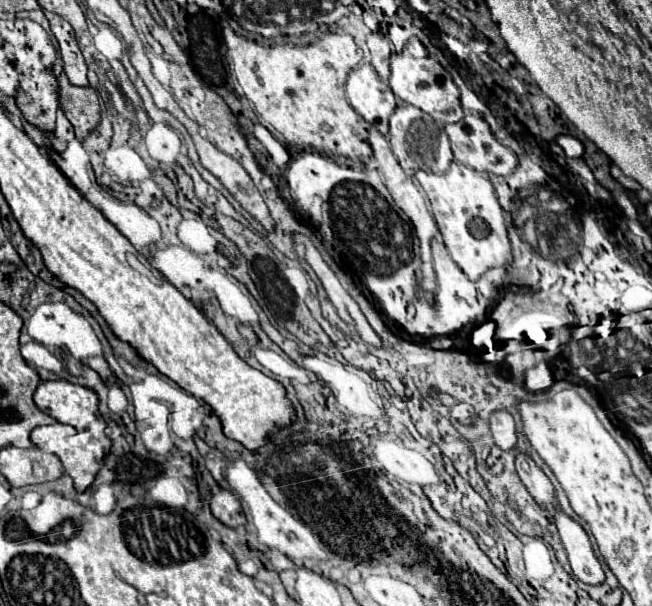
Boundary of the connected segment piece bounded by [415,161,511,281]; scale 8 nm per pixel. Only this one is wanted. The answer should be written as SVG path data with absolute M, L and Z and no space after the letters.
M453 161L449 171L443 175L419 169L415 177L427 193L449 255L471 281L477 281L493 267L501 267L511 261L511 241L507 237L503 209L497 203L491 181L483 173Z

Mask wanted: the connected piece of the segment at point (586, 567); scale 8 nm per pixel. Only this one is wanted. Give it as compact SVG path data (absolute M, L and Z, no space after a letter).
M559 507L553 509L553 519L559 529L561 541L565 545L573 575L579 581L589 583L589 585L603 583L605 575L593 553L593 547L591 547L591 541L589 541L585 529L577 521L573 521L567 513L563 513Z

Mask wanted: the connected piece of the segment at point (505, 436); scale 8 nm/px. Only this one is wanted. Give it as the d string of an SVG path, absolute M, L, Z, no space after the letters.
M505 409L491 413L489 425L491 425L493 439L501 449L513 449L515 447L515 443L517 443L515 423L513 423L513 417Z

